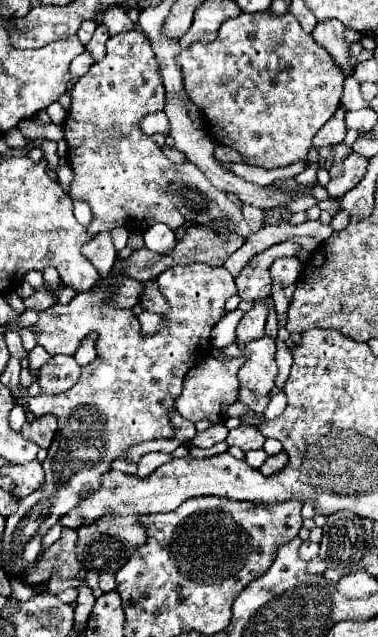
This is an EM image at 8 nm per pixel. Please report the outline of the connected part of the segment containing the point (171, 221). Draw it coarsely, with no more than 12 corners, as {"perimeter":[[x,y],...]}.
{"perimeter":[[141,30],[107,40],[63,124],[89,232],[183,226]]}

